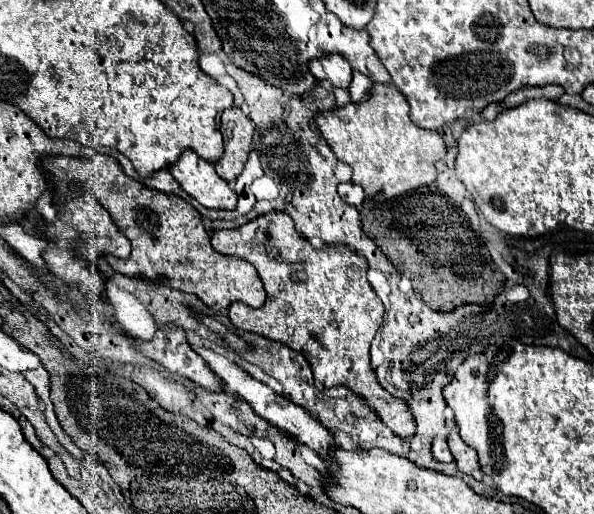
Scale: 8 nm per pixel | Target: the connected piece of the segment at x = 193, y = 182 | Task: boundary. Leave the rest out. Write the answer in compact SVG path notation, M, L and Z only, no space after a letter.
M184 151L180 159L170 167L170 173L178 185L200 205L208 209L236 207L238 197L234 189L214 173L214 165L210 161L204 161L194 151Z

